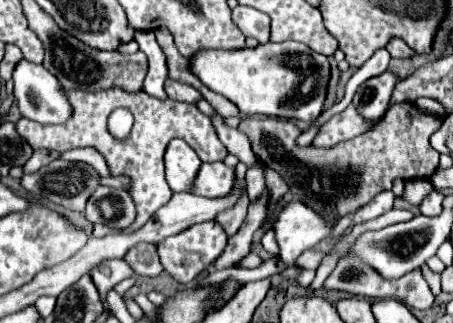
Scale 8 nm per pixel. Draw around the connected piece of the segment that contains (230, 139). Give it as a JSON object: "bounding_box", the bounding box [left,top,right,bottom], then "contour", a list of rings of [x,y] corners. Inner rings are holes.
{"bounding_box":[212,117,260,167],"contour":[[[214,117],[212,121],[214,121],[216,131],[218,131],[218,137],[220,137],[220,141],[224,143],[224,147],[228,149],[228,153],[236,155],[238,161],[242,161],[246,167],[260,165],[258,157],[252,153],[252,147],[248,145],[248,139],[244,137],[244,133],[240,133],[238,129],[230,129],[230,127],[226,127],[222,117]]]}

